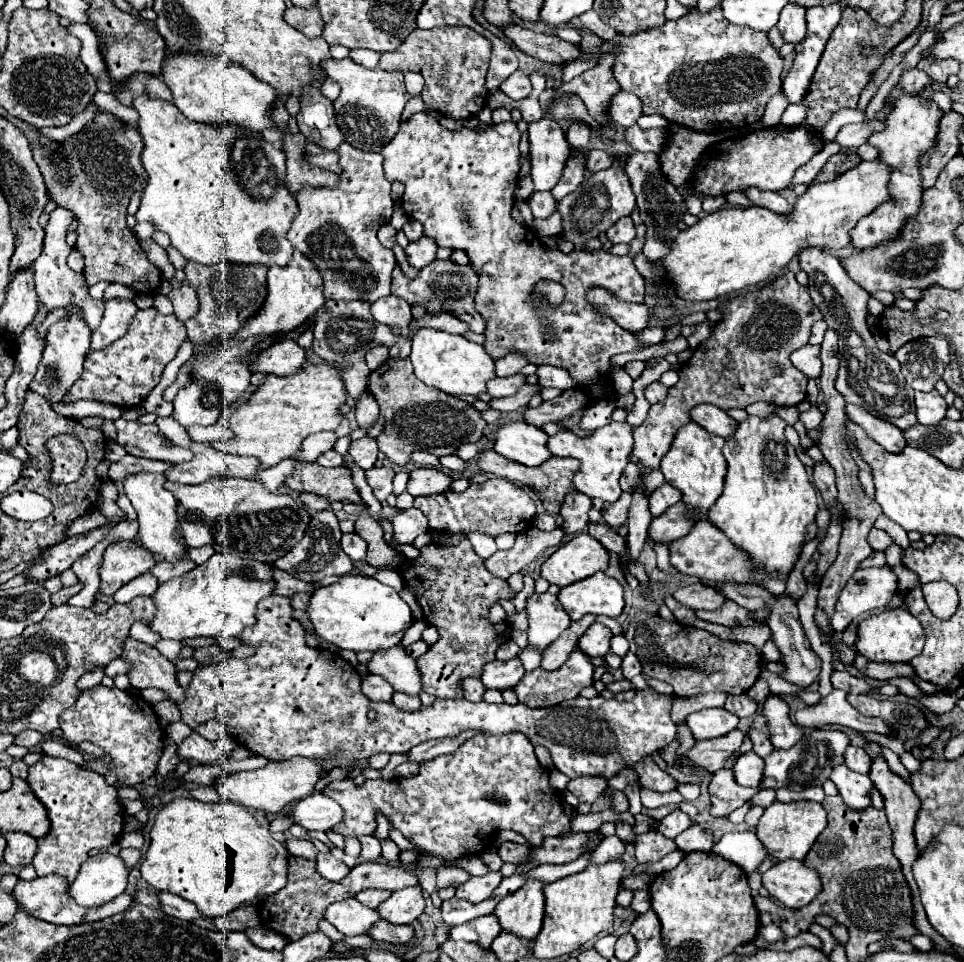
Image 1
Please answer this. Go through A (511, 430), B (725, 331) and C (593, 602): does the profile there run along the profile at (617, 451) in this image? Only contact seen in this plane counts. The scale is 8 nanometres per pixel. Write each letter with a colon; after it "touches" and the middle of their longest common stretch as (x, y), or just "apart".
A: touches (547, 446)
B: touches (632, 444)
C: apart

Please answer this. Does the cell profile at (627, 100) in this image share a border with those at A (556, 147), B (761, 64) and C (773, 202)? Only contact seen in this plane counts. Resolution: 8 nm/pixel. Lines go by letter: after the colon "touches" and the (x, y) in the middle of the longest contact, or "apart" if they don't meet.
A: apart
B: touches (636, 96)
C: apart

